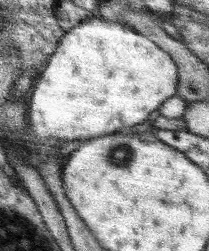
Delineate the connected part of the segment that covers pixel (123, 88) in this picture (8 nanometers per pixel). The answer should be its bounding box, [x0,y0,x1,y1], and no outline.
[28,17,179,143]

